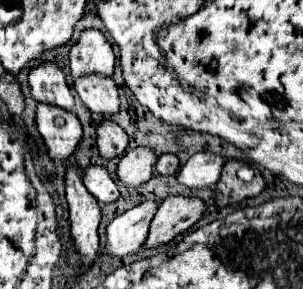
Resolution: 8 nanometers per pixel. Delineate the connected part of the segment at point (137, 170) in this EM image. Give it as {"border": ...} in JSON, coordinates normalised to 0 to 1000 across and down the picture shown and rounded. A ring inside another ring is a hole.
{"border":[[[488,512],[422,519],[422,526],[409,526],[409,540],[389,561],[383,616],[416,651],[455,651],[495,623],[508,561],[515,561],[515,533]]]}

